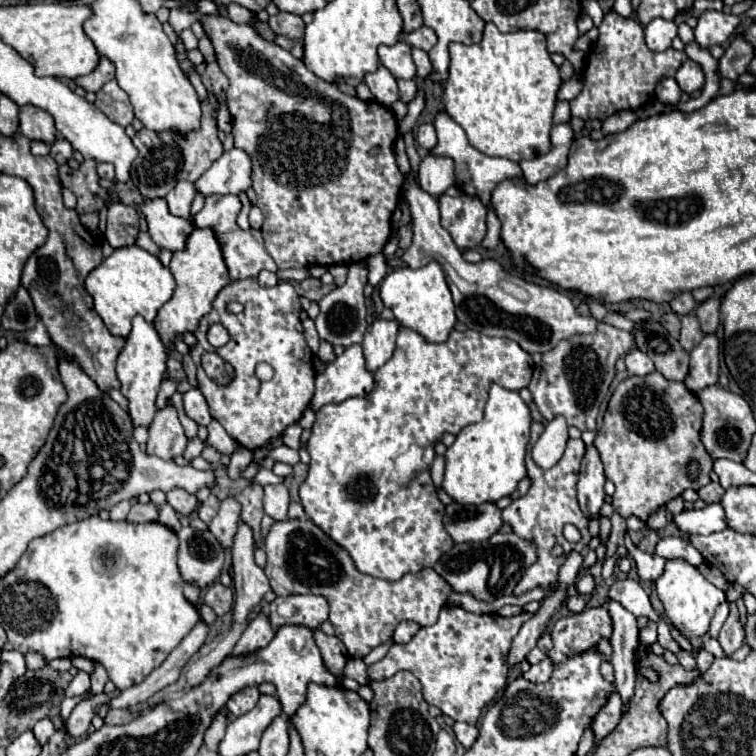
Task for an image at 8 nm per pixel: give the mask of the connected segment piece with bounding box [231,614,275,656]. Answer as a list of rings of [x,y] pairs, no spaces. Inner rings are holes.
[[[257,614],[249,626],[245,628],[245,632],[241,634],[239,642],[235,644],[231,656],[245,656],[245,654],[253,654],[259,648],[267,646],[275,636],[273,626],[269,624],[269,618],[265,614]]]

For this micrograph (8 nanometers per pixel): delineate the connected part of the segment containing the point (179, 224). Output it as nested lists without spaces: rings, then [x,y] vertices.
[[[163,198],[145,200],[141,206],[141,212],[145,214],[147,224],[149,224],[149,236],[153,238],[157,246],[169,252],[185,250],[185,242],[189,234],[193,232],[191,220],[173,216]]]

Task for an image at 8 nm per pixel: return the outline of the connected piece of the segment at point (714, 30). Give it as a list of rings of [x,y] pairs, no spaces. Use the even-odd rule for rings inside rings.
[[[709,10],[699,18],[695,26],[695,42],[703,50],[709,50],[715,44],[725,44],[733,36],[739,20],[739,16]]]

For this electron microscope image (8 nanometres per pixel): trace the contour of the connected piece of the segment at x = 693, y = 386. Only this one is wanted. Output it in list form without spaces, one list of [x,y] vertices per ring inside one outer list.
[[[707,334],[699,342],[699,346],[691,350],[691,364],[689,376],[685,378],[685,386],[697,394],[717,384],[717,378],[719,378],[719,338],[717,334]]]

